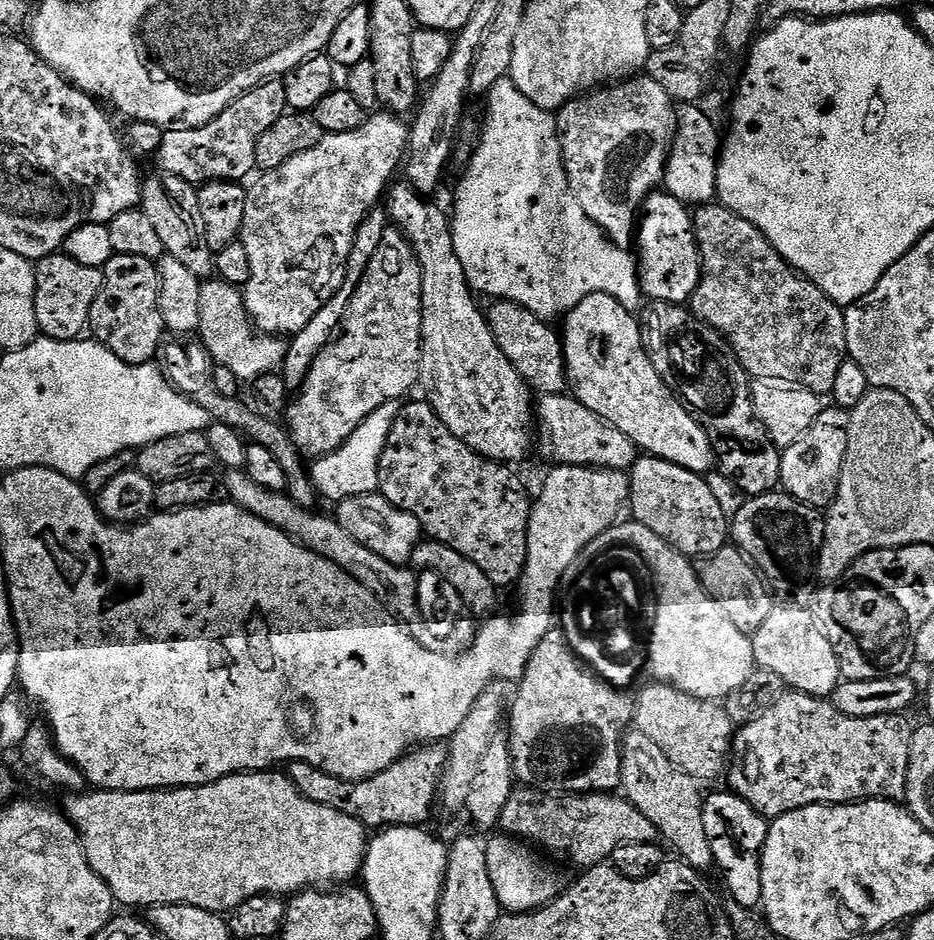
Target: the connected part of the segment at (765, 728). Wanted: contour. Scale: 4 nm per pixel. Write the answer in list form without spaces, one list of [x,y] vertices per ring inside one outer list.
[[[795,690],[785,691],[784,696],[757,720],[739,725],[732,738],[730,763],[726,768],[727,787],[766,818],[775,818],[811,804],[903,801],[908,778],[908,753],[914,735],[914,729],[904,719],[900,714],[866,718],[847,716],[827,699]]]

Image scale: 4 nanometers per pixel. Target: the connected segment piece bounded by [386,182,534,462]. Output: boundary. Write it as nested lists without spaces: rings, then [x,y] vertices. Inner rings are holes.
[[[407,182],[393,183],[386,192],[387,219],[401,235],[408,240],[416,255],[422,274],[422,338],[420,339],[420,379],[419,387],[424,387],[427,403],[438,414],[438,418],[467,448],[472,448],[487,460],[512,462],[524,460],[528,451],[534,448],[534,432],[528,427],[534,424],[534,396],[527,382],[514,370],[514,366],[502,354],[498,342],[488,325],[487,315],[476,305],[477,297],[468,285],[466,270],[458,262],[454,251],[452,222],[431,199],[425,198]]]

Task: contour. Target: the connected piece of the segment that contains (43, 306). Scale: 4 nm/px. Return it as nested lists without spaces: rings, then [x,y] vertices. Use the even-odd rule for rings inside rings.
[[[67,254],[47,256],[35,261],[36,293],[34,310],[37,311],[37,326],[49,340],[75,340],[85,335],[89,327],[90,310],[94,298],[102,290],[104,273],[94,266],[82,266]]]

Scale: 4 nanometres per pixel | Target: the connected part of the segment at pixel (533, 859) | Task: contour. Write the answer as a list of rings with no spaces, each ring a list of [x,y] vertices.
[[[509,834],[493,835],[486,844],[486,866],[490,870],[490,882],[494,882],[494,894],[498,894],[498,902],[505,913],[534,912],[546,904],[552,903],[562,891],[560,876],[552,868],[547,868],[534,853],[527,843],[521,842],[517,837]]]

